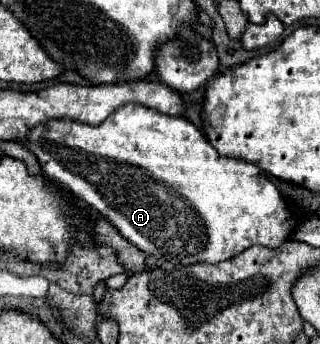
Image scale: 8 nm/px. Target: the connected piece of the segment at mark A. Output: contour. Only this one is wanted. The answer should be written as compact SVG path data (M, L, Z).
M124 104L98 126L88 126L76 120L36 124L36 128L28 132L28 144L22 146L38 158L48 178L70 188L82 202L108 218L126 240L138 246L144 254L152 254L160 260L178 260L180 264L218 264L254 244L278 248L290 238L292 228L302 220L300 214L286 206L278 188L256 164L220 156L192 122L146 106Z

